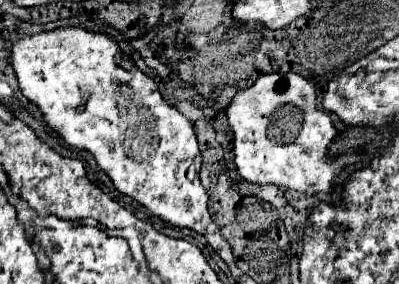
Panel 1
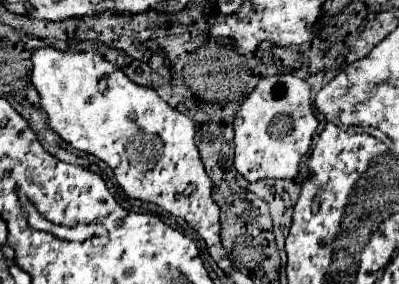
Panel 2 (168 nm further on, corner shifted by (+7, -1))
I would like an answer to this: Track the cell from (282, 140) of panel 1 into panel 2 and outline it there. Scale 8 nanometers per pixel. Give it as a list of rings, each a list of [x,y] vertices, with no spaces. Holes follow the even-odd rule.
[[[291,73],[261,79],[233,119],[235,169],[247,181],[297,179],[301,157],[309,151],[317,125],[311,109],[311,87],[303,79]]]

